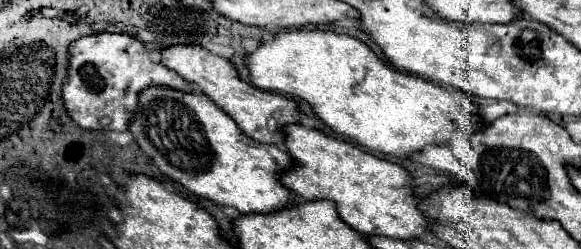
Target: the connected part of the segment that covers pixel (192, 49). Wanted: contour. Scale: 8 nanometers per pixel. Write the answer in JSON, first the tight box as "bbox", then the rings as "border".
{"bbox":[158,44,298,144],"border":[[[176,44],[158,50],[158,54],[160,54],[160,62],[166,68],[178,72],[196,90],[204,92],[216,106],[220,106],[228,116],[236,120],[236,124],[244,134],[248,134],[258,142],[282,144],[284,138],[282,126],[298,122],[298,110],[294,100],[246,84],[244,80],[238,78],[238,72],[232,68],[232,64],[226,58],[220,58],[198,44]]]}

